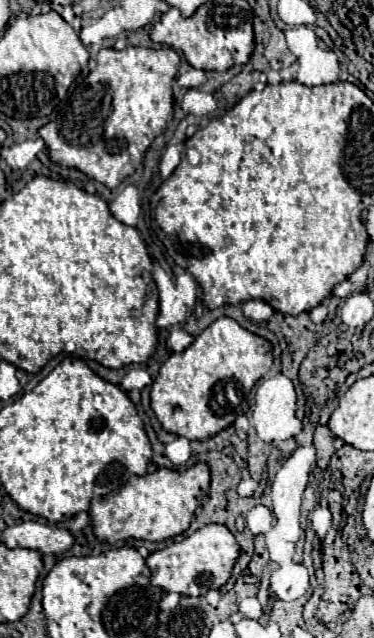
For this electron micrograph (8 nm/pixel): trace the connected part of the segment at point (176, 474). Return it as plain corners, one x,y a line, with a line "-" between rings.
195,463
187,469
157,469
143,477
129,477
129,481
119,489
109,493
109,497
99,497
91,501
91,523
95,537
101,543
117,543
121,539
145,539
145,541
165,541
169,537
181,535
189,529
195,509
203,501
209,489
209,465

